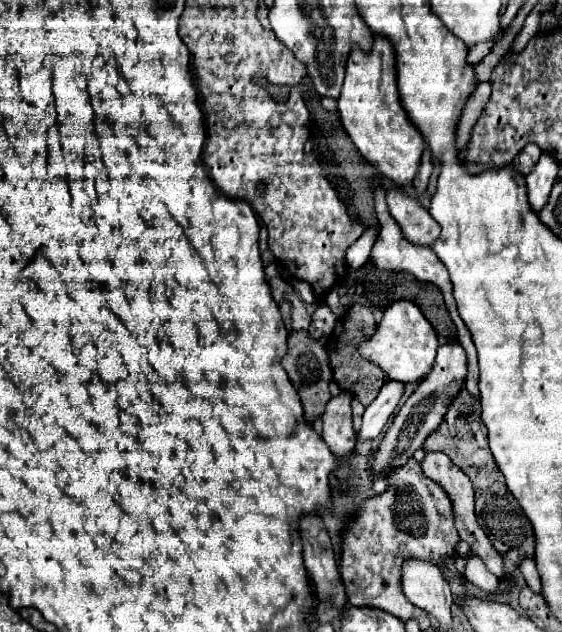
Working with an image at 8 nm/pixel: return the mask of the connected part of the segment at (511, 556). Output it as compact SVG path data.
M464 388L458 398L450 404L444 422L426 438L424 450L440 450L472 480L476 492L476 516L478 524L488 532L494 548L504 556L506 564L506 578L514 580L516 568L522 558L534 556L534 532L530 522L526 520L518 500L506 488L504 476L498 472L494 464L494 456L488 448L486 426L480 420L480 402L474 400L468 390Z

